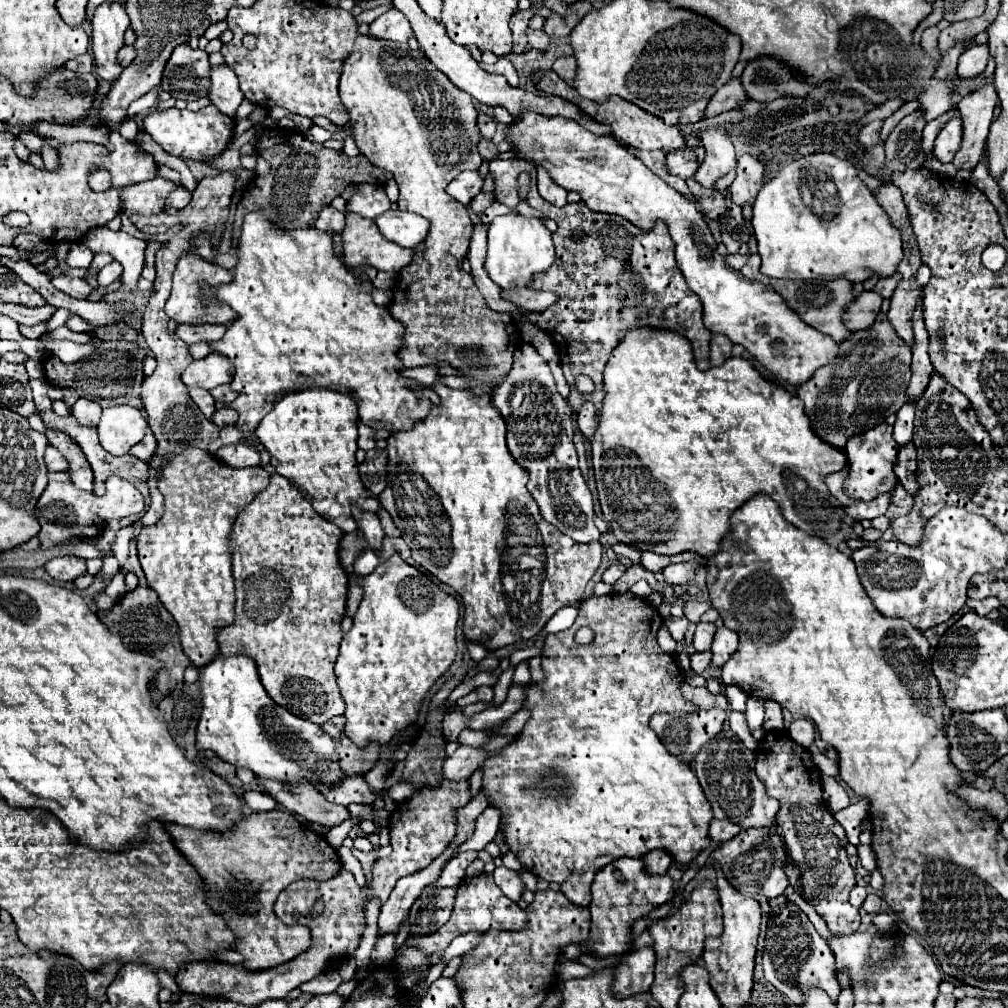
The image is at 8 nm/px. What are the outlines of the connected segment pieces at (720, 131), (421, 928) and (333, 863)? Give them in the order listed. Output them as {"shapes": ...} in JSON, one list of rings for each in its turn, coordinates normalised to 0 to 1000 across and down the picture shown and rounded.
{"shapes":[[[[696,125],[692,129],[692,135],[698,143],[700,157],[690,169],[690,179],[704,187],[710,177],[722,173],[730,165],[730,155],[728,155],[728,143],[724,135],[720,133],[718,125]]],[[[440,881],[435,885],[425,885],[411,895],[405,913],[415,919],[415,929],[433,925],[444,915],[450,901],[450,891],[452,881]]],[[[268,804],[268,806],[252,806],[240,810],[226,825],[208,825],[208,823],[192,823],[188,819],[177,819],[165,815],[165,825],[171,829],[171,835],[175,841],[185,849],[185,853],[194,861],[194,865],[200,871],[202,883],[204,883],[204,897],[212,907],[216,907],[226,921],[232,925],[232,942],[242,948],[240,960],[246,960],[250,964],[266,962],[276,956],[282,956],[296,948],[300,942],[308,938],[308,921],[300,917],[282,917],[272,907],[272,895],[276,887],[288,879],[294,873],[310,871],[315,875],[321,875],[335,867],[337,863],[337,851],[331,841],[325,839],[321,829],[313,827],[306,819],[292,813],[292,810],[284,804]]]]}

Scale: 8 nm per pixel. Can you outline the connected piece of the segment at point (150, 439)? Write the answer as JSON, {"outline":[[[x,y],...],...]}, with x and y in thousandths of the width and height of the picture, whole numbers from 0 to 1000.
{"outline":[[[147,429],[147,431],[141,435],[141,438],[133,440],[133,442],[129,444],[129,450],[135,452],[135,454],[139,454],[139,456],[143,456],[143,458],[147,458],[147,456],[151,454],[153,446],[155,446],[155,435],[153,435],[151,429]]]}

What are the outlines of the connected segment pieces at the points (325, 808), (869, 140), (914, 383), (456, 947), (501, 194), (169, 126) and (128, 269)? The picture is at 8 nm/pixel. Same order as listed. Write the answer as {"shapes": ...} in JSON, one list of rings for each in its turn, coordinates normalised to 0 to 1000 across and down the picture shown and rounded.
{"shapes":[[[[254,770],[254,776],[262,780],[262,784],[284,804],[302,810],[306,815],[319,817],[319,819],[333,819],[347,812],[341,800],[325,796],[308,776],[300,774],[294,778],[288,776],[272,776],[260,770]]],[[[869,119],[869,121],[863,121],[859,125],[855,125],[853,129],[853,135],[851,139],[855,141],[855,145],[867,145],[871,143],[871,135],[873,135],[873,127],[875,127],[875,119]]],[[[911,300],[907,312],[905,312],[905,327],[907,327],[907,339],[905,339],[905,377],[901,381],[899,393],[911,397],[923,377],[923,371],[927,369],[927,363],[921,355],[921,329],[917,325],[915,315],[915,300]]],[[[464,925],[464,927],[452,929],[452,931],[446,935],[446,938],[438,944],[437,954],[444,954],[444,952],[448,952],[450,948],[458,948],[458,944],[468,942],[468,940],[474,937],[474,929],[476,929],[476,925]]],[[[518,157],[488,159],[486,171],[492,181],[492,187],[490,187],[492,198],[504,206],[510,206],[516,200],[512,190],[512,177],[516,171],[526,171],[526,175],[530,175],[530,165],[526,165],[524,161],[518,161]]],[[[210,103],[200,107],[198,111],[188,111],[188,109],[177,109],[177,107],[167,107],[167,109],[151,109],[143,117],[143,131],[147,131],[155,143],[159,143],[167,153],[173,153],[177,157],[190,157],[190,159],[202,159],[208,155],[218,153],[224,143],[230,137],[232,129],[232,119],[220,111],[216,111]]],[[[107,226],[91,228],[81,238],[91,250],[105,250],[111,252],[123,266],[121,270],[121,284],[125,290],[133,290],[139,278],[139,270],[143,264],[143,248],[145,240],[137,238],[125,230],[111,230]]]]}

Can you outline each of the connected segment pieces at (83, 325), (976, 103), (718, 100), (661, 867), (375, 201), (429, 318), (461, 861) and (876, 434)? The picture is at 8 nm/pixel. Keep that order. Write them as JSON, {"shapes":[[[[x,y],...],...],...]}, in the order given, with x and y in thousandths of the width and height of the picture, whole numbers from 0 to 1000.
{"shapes":[[[[71,312],[71,313],[67,315],[65,323],[67,323],[69,327],[73,327],[73,329],[85,329],[85,331],[89,331],[89,329],[91,329],[91,321],[89,321],[89,319],[85,319],[83,315],[75,313],[75,312]]],[[[978,77],[978,83],[956,97],[950,99],[950,111],[954,113],[954,147],[948,151],[944,163],[948,167],[966,167],[976,151],[980,127],[984,121],[984,111],[990,101],[984,77]]],[[[728,75],[720,81],[720,85],[716,85],[702,101],[702,107],[700,107],[700,117],[708,117],[720,109],[726,109],[726,107],[732,107],[734,103],[738,103],[742,97],[740,97],[740,91],[736,89],[736,83],[734,83],[734,77]]],[[[647,843],[641,847],[639,855],[645,867],[661,867],[663,859],[667,857],[667,849],[663,843]]],[[[359,183],[351,190],[351,194],[343,200],[343,210],[351,210],[351,212],[357,212],[367,218],[381,212],[385,206],[387,206],[387,198],[385,198],[381,187],[371,185],[371,183]]],[[[355,34],[353,42],[351,42],[351,50],[343,56],[343,60],[339,62],[339,73],[337,73],[337,97],[339,97],[339,103],[343,105],[345,113],[347,113],[347,121],[345,121],[345,127],[351,129],[351,137],[353,137],[353,145],[357,147],[357,151],[375,167],[379,169],[385,169],[391,173],[393,181],[395,181],[396,196],[395,206],[397,208],[405,208],[405,210],[413,210],[421,216],[427,216],[427,232],[423,234],[423,238],[419,242],[415,242],[411,246],[411,256],[409,260],[397,268],[396,282],[392,283],[392,290],[390,290],[389,304],[387,304],[387,312],[401,321],[401,333],[399,333],[399,347],[395,349],[395,355],[399,357],[401,363],[405,365],[411,365],[411,363],[425,363],[425,361],[433,361],[437,357],[442,357],[446,363],[454,365],[454,367],[464,367],[468,363],[486,363],[486,371],[460,371],[460,373],[466,373],[468,379],[466,379],[466,387],[470,387],[472,391],[480,391],[480,389],[488,389],[490,385],[484,383],[484,377],[490,377],[494,375],[496,371],[502,371],[508,363],[508,353],[510,353],[510,347],[516,339],[516,331],[514,331],[514,325],[512,325],[512,319],[506,317],[506,325],[504,325],[504,312],[500,310],[490,310],[482,304],[482,298],[478,296],[476,288],[472,286],[468,274],[464,270],[458,268],[458,258],[462,256],[462,250],[464,250],[464,240],[466,240],[466,232],[468,232],[468,218],[464,214],[464,204],[458,204],[452,196],[446,196],[446,192],[442,192],[442,185],[448,177],[452,177],[458,169],[464,169],[464,167],[474,167],[478,163],[478,157],[472,149],[472,143],[474,143],[474,137],[476,137],[476,131],[472,127],[472,107],[468,103],[468,97],[466,93],[454,89],[448,85],[448,81],[435,69],[431,67],[423,58],[409,58],[409,52],[405,46],[399,46],[395,42],[385,42],[385,40],[375,40],[375,38],[367,38],[365,34]]],[[[458,845],[454,849],[450,849],[442,861],[437,867],[437,873],[440,879],[454,879],[460,873],[460,863],[462,859],[474,851],[474,845]]],[[[883,421],[869,423],[867,427],[861,427],[859,431],[843,435],[837,448],[843,458],[843,474],[839,476],[839,490],[843,490],[847,496],[865,496],[871,490],[889,484],[891,476],[885,468],[885,462],[891,450],[891,440],[887,438]]]]}

